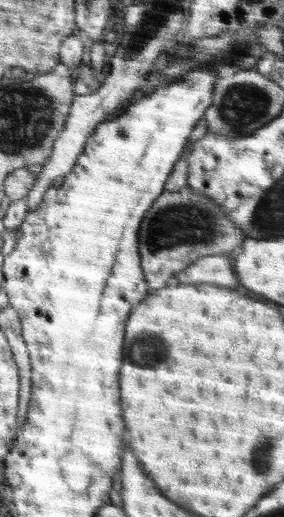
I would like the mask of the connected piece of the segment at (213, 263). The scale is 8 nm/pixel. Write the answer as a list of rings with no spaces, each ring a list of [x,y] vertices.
[[[205,256],[178,272],[167,285],[216,284],[236,289],[239,284],[233,270],[233,261],[229,256]]]

